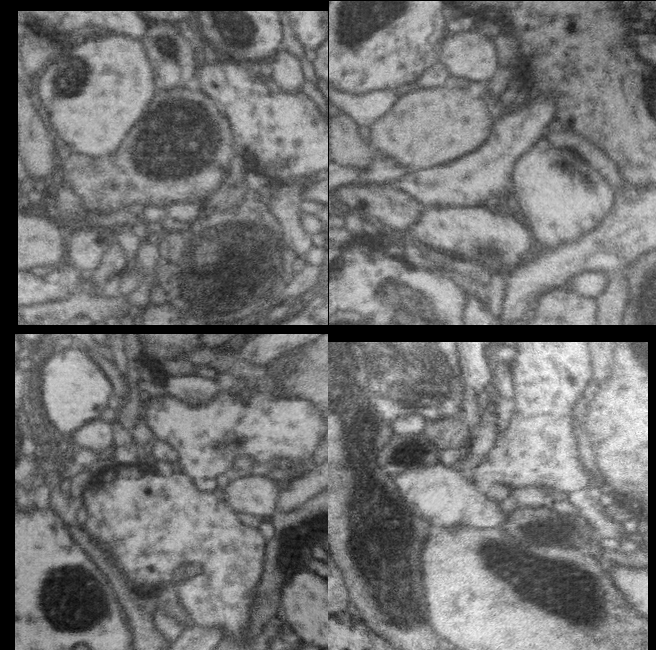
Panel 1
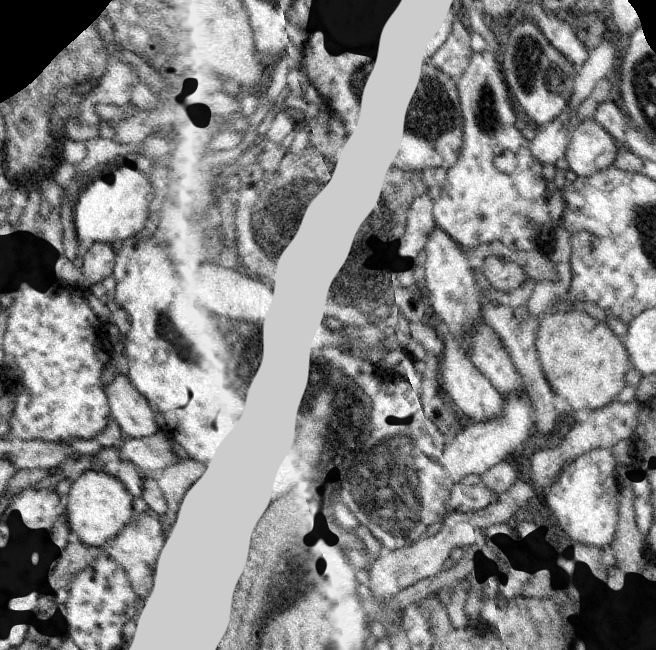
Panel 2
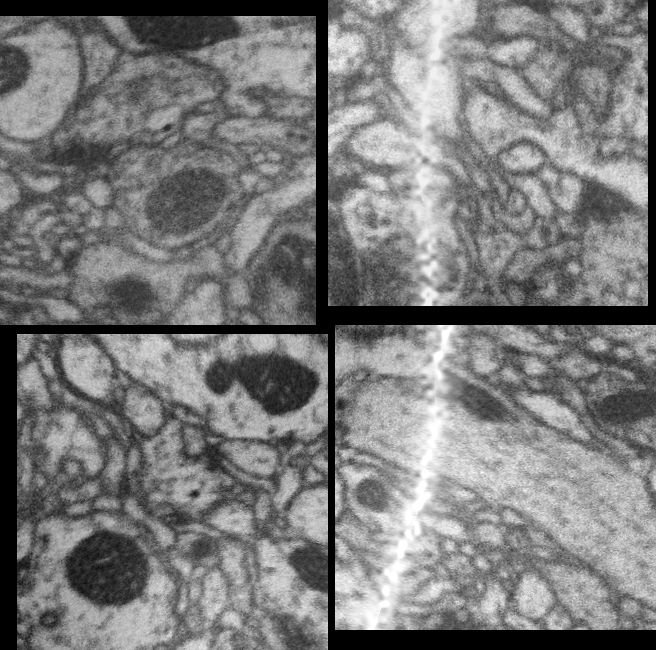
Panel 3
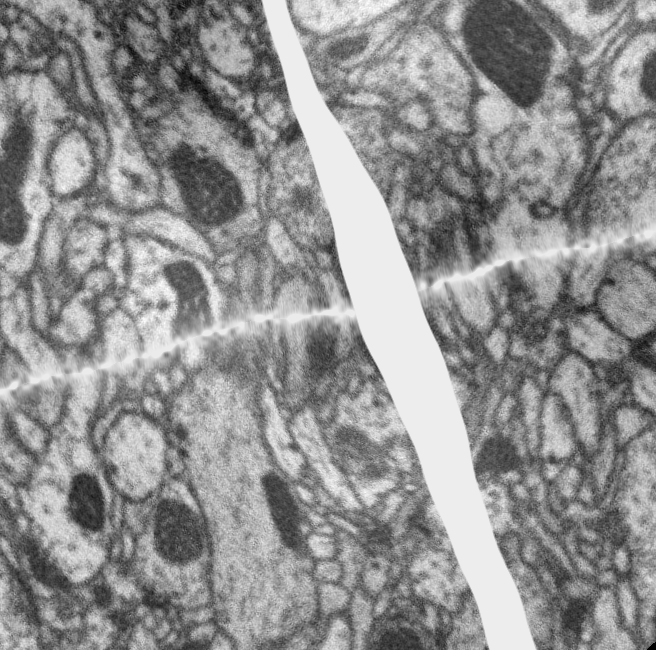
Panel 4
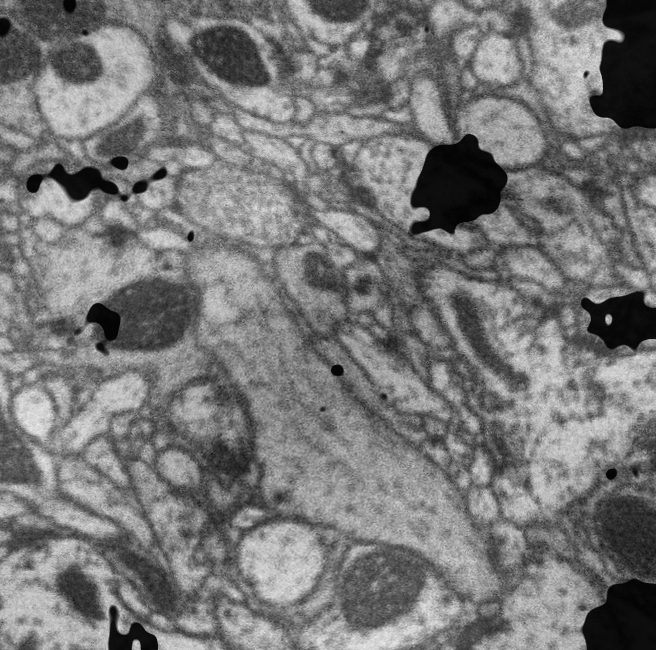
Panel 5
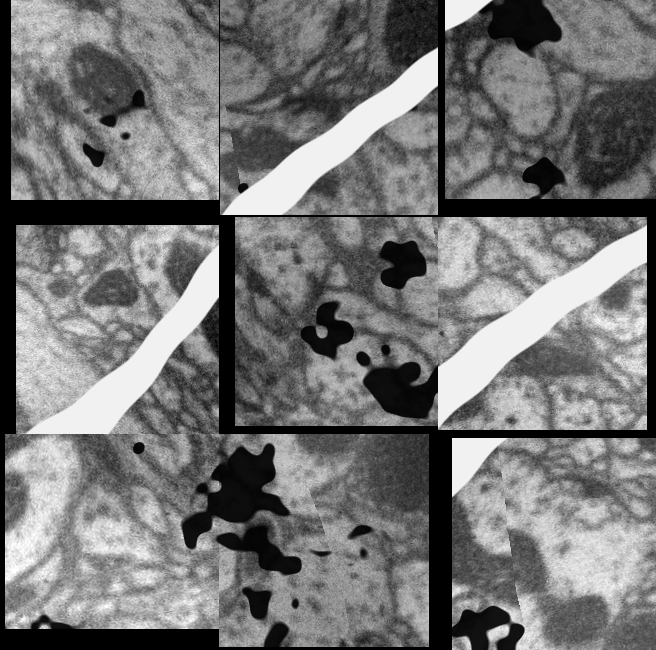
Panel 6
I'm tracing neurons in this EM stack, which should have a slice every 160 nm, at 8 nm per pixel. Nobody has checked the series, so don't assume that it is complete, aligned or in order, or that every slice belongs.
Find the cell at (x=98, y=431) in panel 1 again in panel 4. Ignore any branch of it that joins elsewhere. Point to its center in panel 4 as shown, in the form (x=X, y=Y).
(x=86, y=242)

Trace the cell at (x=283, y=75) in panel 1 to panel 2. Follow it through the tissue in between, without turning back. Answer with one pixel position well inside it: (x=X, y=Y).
(x=551, y=143)

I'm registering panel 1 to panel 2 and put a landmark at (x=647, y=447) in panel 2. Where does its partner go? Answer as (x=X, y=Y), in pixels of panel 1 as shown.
(x=554, y=109)

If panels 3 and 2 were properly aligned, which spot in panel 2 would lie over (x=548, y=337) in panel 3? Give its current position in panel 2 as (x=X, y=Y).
(x=408, y=630)

